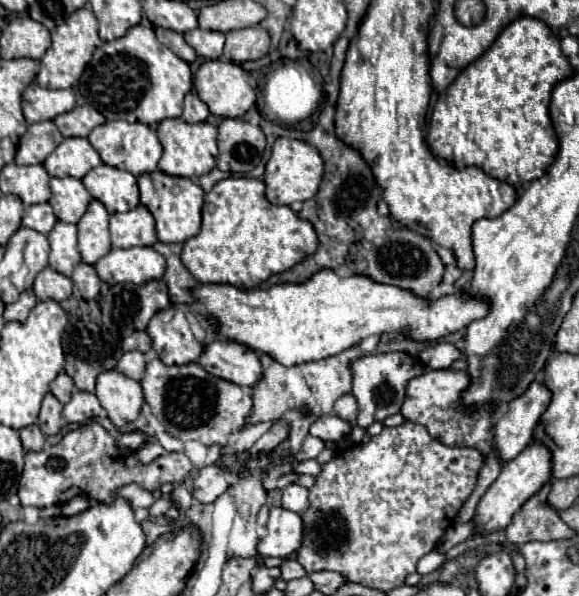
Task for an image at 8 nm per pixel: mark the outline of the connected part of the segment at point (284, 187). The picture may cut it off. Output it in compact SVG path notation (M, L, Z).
M278 137L272 145L272 153L264 171L266 199L274 205L292 205L294 201L306 201L316 195L322 179L322 171L324 171L322 157L314 147L298 139Z

